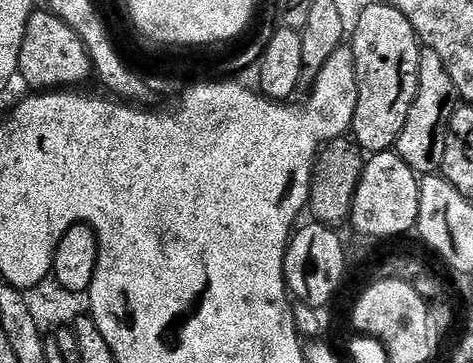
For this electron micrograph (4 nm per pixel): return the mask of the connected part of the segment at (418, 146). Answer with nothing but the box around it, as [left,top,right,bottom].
[394,47,457,175]

